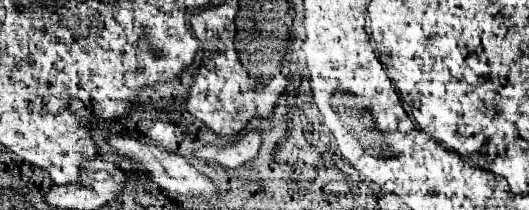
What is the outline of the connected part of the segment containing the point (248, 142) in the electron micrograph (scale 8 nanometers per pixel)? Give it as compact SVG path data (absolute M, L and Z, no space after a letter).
M259 129L250 130L242 140L238 140L234 146L216 148L216 146L204 146L196 152L200 160L206 162L218 162L226 168L238 168L246 162L250 162L260 148L262 142L262 131Z

